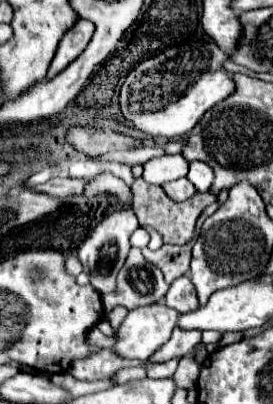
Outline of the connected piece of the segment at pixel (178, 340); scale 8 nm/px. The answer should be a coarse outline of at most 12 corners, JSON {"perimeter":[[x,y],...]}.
{"perimeter":[[175,328],[149,362],[181,358],[201,342],[201,330]]}

